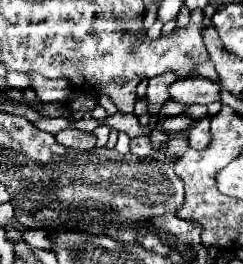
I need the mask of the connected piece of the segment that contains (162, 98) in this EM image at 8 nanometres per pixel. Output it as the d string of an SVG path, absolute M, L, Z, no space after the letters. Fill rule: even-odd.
M172 72L150 78L148 82L148 92L146 92L146 100L148 100L148 124L156 124L158 122L158 112L164 106L164 102L170 98L168 96L168 86L176 80L176 76Z

